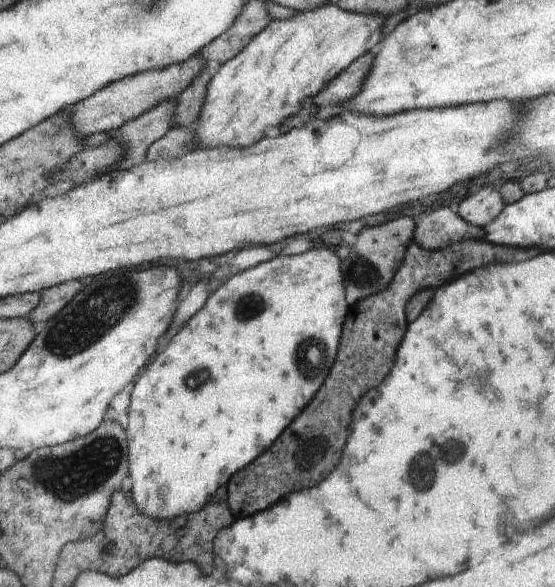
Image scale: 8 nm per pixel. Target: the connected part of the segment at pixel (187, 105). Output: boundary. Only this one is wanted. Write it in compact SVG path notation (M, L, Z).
M214 67L205 68L203 72L176 98L173 112L173 127L191 127L199 117L205 104L209 80L213 76Z

